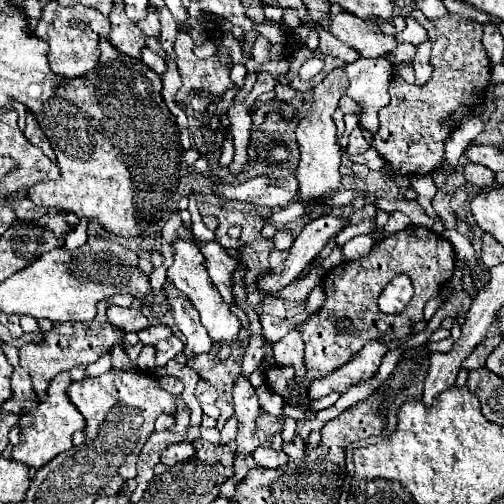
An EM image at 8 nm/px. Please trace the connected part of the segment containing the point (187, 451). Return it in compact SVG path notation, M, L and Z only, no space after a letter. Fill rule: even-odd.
M179 442L179 444L171 444L163 450L161 454L161 462L167 464L167 466L173 466L177 462L183 462L183 460L189 460L191 456L195 454L195 448L191 442Z

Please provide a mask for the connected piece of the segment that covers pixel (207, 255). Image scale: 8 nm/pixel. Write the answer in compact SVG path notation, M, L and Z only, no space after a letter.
M195 242L197 248L201 250L203 258L205 258L205 268L213 280L213 284L217 286L217 290L221 292L221 296L227 300L227 304L231 306L233 314L241 316L241 324L245 330L249 330L249 320L247 314L243 314L239 308L233 306L233 294L231 294L231 274L237 266L237 260L229 258L229 254L223 250L223 246L219 242L207 242L207 244L199 244Z

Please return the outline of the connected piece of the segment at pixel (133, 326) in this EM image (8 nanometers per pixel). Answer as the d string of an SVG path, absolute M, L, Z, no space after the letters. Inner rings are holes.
M109 306L107 318L109 318L109 322L111 322L113 326L117 326L119 330L125 330L125 332L141 332L141 330L149 328L147 318L145 318L143 312L137 310L137 308Z

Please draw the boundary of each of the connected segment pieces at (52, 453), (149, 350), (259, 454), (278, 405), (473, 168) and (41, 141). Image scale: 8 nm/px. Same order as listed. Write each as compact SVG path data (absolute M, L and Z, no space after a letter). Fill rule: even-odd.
M61 372L57 374L47 388L47 400L41 402L35 410L27 412L25 416L21 416L19 426L21 426L21 442L13 448L11 458L17 462L23 462L29 468L43 468L49 460L53 460L57 454L73 448L73 434L77 430L85 428L85 418L77 412L77 408L73 408L71 400L67 398L67 386L69 386L71 378L69 372Z
M143 346L139 358L137 358L137 366L141 370L153 370L155 368L155 348L153 346Z
M259 446L253 452L253 458L255 458L257 466L263 466L263 468L279 468L281 464L285 464L289 460L283 450L273 450L273 448L265 448L265 446Z
M263 384L256 389L261 409L264 409L268 414L282 414L285 403L283 398L269 389L267 384Z
M469 162L469 164L465 164L463 172L465 172L467 182L475 184L475 186L481 188L481 190L489 190L489 188L495 186L495 184L493 184L493 182L495 182L495 174L493 174L489 168L485 168L483 164L473 164L473 162Z
M27 110L27 128L25 128L25 138L27 138L33 146L39 146L39 148L45 152L45 156L51 158L51 162L57 160L55 154L53 154L53 150L51 150L51 144L49 144L47 136L45 136L43 130L39 128L39 124L37 124L37 120L35 120L35 116L33 116L31 110Z

